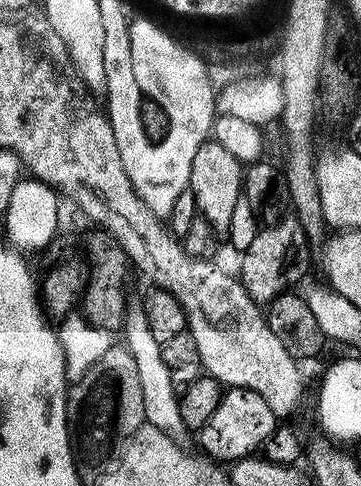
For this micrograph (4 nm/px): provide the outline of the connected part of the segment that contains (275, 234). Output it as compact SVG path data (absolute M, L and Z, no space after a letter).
M282 218L277 223L270 223L264 230L258 231L255 242L240 253L241 285L251 294L259 305L268 306L281 295L288 292L309 272L309 249L303 226L295 218Z

